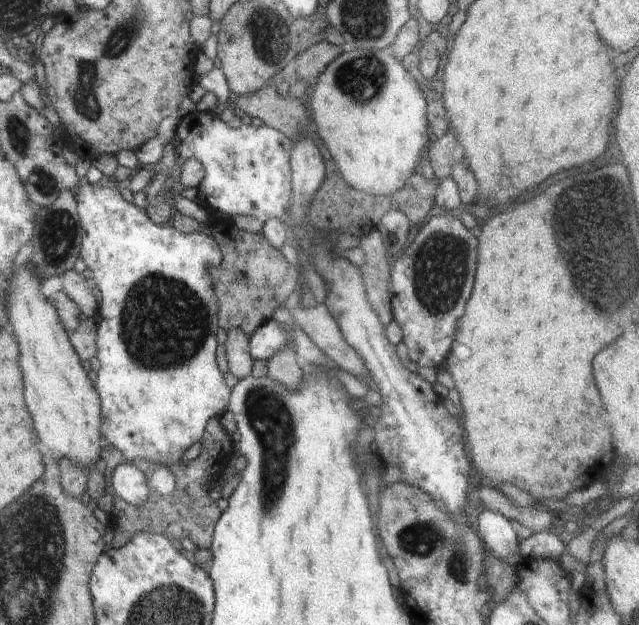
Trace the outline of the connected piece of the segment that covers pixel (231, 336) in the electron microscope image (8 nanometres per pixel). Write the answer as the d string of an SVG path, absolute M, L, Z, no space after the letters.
M232 328L228 330L224 344L229 371L238 380L250 375L254 361L250 354L249 337L242 330Z

